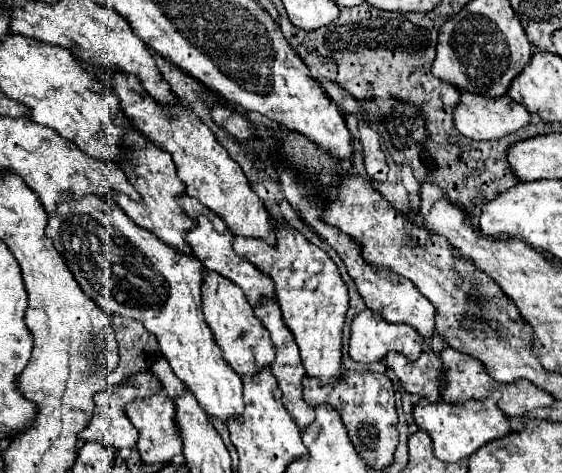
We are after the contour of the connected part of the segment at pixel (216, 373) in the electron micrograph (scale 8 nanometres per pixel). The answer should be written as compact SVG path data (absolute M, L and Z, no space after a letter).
M95 195L87 199L79 199L79 203L59 203L59 211L49 215L45 235L53 241L59 255L65 259L69 271L81 289L97 303L105 313L119 313L123 317L137 319L145 325L149 333L157 337L163 357L169 361L173 373L187 385L187 389L195 395L199 405L207 415L217 415L227 421L233 415L243 411L243 383L219 351L207 321L203 319L203 303L201 303L201 281L203 281L203 263L193 255L179 255L179 251L171 251L165 243L155 239L151 231L143 231L143 227L135 227L123 209L113 201L103 201Z

